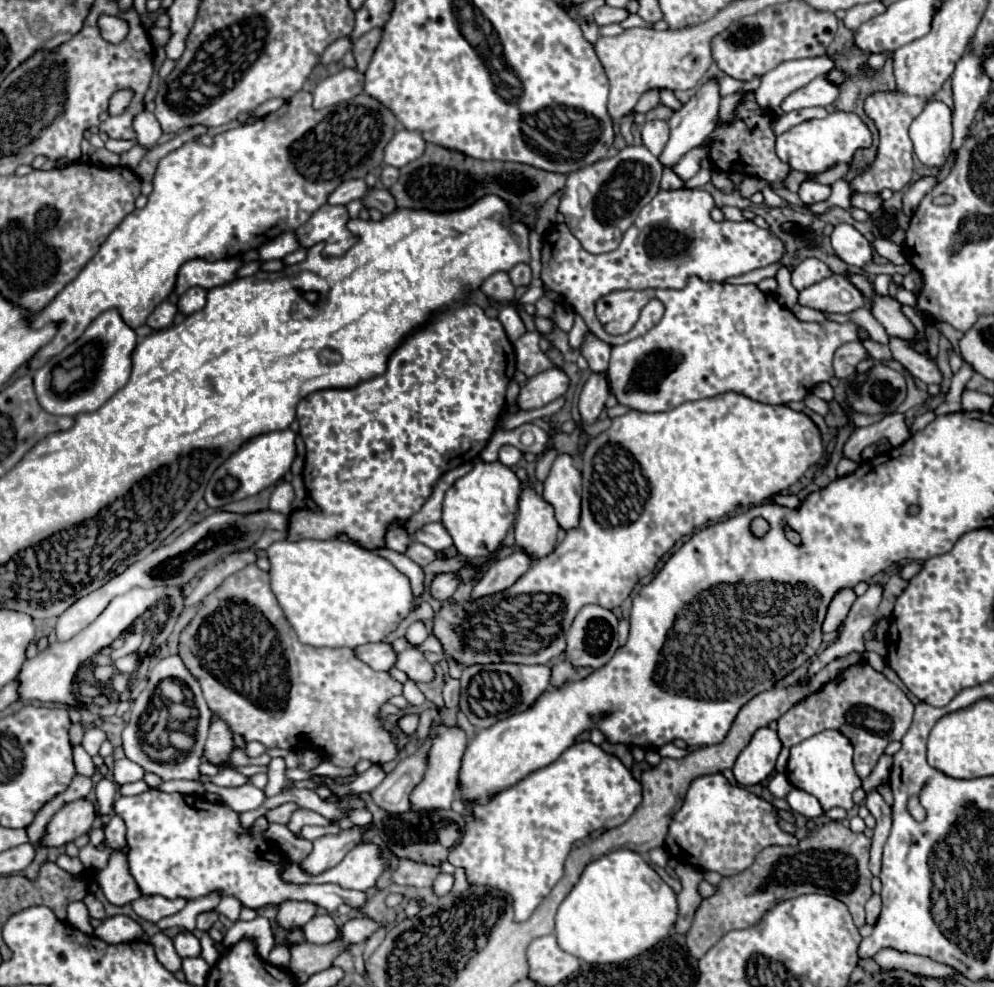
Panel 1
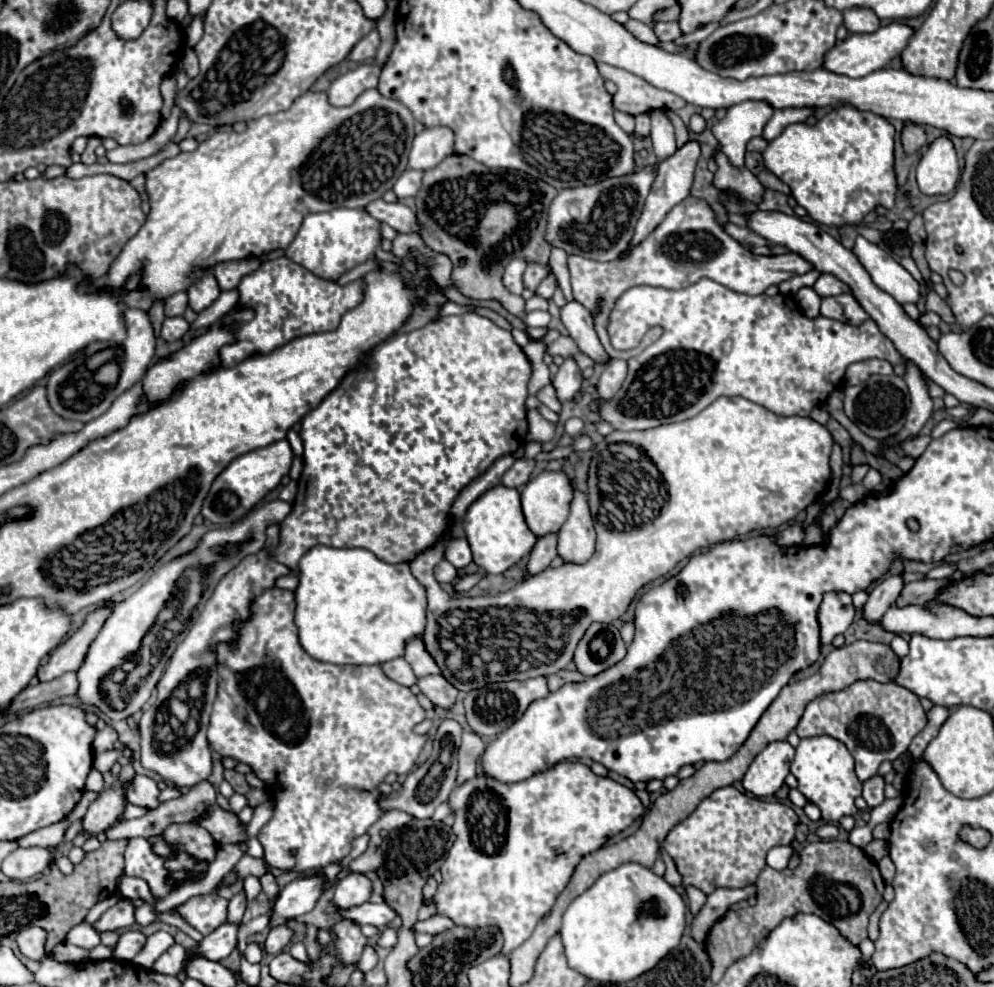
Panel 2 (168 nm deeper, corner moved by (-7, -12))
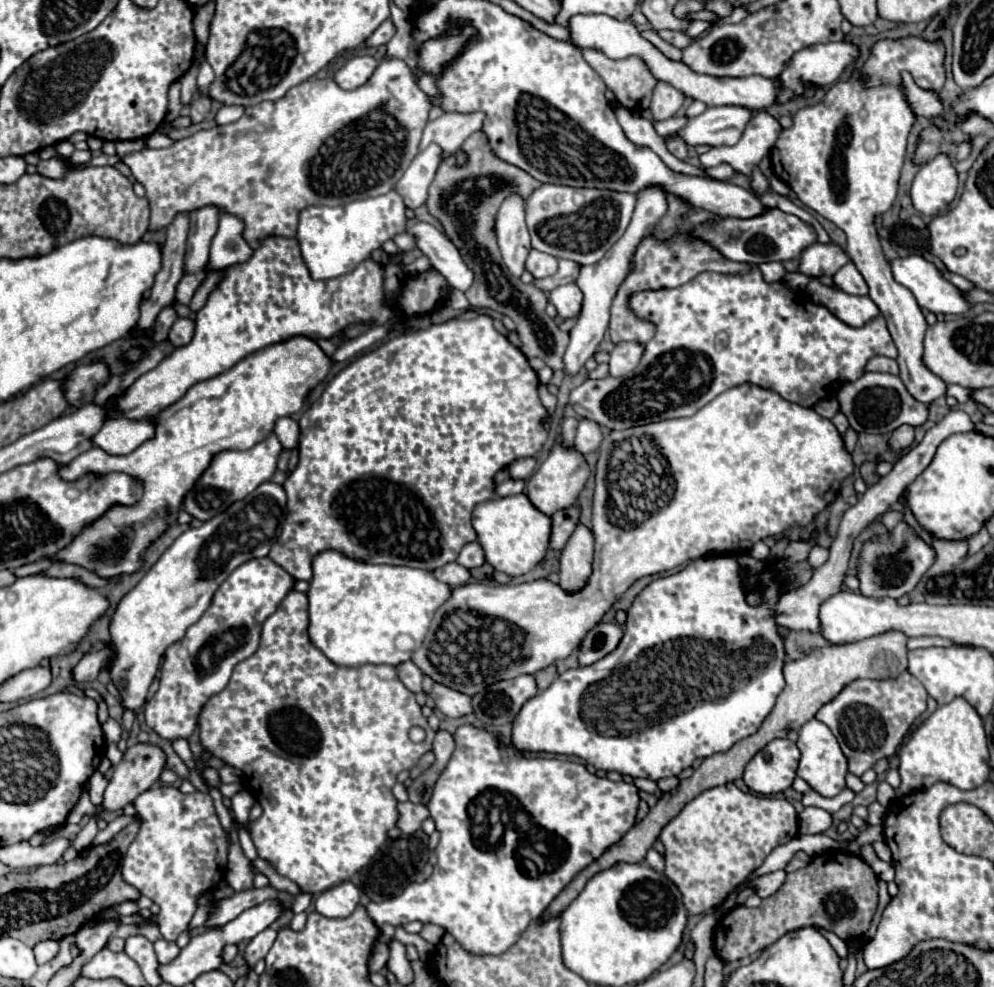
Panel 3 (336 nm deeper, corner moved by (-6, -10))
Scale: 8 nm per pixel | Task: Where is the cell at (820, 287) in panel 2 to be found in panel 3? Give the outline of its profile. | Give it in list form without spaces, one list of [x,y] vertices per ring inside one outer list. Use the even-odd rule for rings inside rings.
[[[853,262],[845,264],[845,268],[841,268],[835,276],[833,276],[835,284],[839,290],[849,292],[849,294],[857,294],[857,296],[867,296],[869,288],[865,278],[861,276],[861,272],[857,270],[857,266]]]

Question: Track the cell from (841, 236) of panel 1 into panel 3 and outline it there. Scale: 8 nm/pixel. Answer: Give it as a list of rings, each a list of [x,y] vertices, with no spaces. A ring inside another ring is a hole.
[[[913,254],[913,256],[907,256],[907,258],[897,258],[891,262],[891,270],[893,270],[893,278],[895,282],[899,282],[901,286],[909,288],[913,292],[913,296],[917,298],[917,304],[921,308],[927,308],[935,314],[965,314],[973,308],[973,304],[961,294],[961,290],[957,286],[953,286],[949,280],[945,280],[945,276],[941,274],[941,270],[925,260],[923,256],[919,254]]]

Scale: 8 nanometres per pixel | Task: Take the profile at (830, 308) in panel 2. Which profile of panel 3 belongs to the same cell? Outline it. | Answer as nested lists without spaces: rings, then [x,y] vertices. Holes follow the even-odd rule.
[[[811,278],[807,284],[807,294],[815,304],[825,304],[841,322],[849,326],[865,326],[879,316],[879,308],[869,296],[853,296],[843,290],[829,288],[817,278]]]

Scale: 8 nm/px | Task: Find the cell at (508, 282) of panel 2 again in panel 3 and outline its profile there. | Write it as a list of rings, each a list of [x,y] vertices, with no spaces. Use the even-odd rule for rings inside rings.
[[[509,194],[501,202],[499,212],[495,216],[495,230],[505,266],[515,276],[521,276],[531,244],[529,244],[529,232],[525,228],[523,200],[519,194]]]

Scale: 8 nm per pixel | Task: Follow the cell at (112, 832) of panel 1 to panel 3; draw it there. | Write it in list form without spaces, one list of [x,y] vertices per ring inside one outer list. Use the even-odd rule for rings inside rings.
[[[175,786],[149,788],[133,806],[137,808],[141,828],[127,850],[123,880],[159,904],[159,930],[165,940],[177,940],[197,910],[197,898],[217,888],[225,878],[229,852],[227,834],[215,812],[213,798],[207,792],[183,794]]]

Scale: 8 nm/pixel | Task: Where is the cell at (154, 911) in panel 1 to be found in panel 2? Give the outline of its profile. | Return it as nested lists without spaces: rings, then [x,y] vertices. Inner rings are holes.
[[[206,894],[194,896],[188,902],[176,906],[176,914],[184,918],[192,928],[196,928],[202,936],[212,934],[220,924],[226,920],[226,906],[228,900],[220,894]]]

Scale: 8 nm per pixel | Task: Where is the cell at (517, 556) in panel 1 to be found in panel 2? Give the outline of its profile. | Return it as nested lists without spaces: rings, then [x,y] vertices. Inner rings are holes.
[[[548,534],[546,538],[538,538],[538,542],[534,544],[528,562],[526,562],[526,574],[538,574],[542,570],[546,570],[552,562],[552,558],[556,556],[556,534]]]

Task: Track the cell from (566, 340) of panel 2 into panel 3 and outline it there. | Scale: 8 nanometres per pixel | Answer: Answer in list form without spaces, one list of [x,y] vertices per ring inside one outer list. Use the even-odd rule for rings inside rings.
[[[481,130],[473,132],[461,148],[469,152],[469,164],[465,168],[457,168],[453,158],[441,164],[433,184],[429,186],[427,208],[441,222],[447,238],[461,250],[461,256],[475,272],[475,284],[473,288],[469,288],[469,292],[465,292],[465,296],[473,308],[489,308],[493,312],[509,316],[517,326],[517,334],[523,342],[521,352],[527,358],[537,356],[549,368],[563,370],[563,354],[569,344],[569,334],[561,332],[557,322],[545,314],[547,294],[533,284],[523,284],[505,268],[493,232],[495,214],[501,206],[501,200],[509,192],[521,192],[521,196],[527,198],[529,192],[541,186],[541,182],[533,180],[533,176],[529,176],[525,170],[497,158],[489,146],[485,132]]]

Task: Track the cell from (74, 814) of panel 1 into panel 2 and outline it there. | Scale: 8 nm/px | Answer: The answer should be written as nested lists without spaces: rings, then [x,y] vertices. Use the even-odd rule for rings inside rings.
[[[116,782],[110,790],[100,792],[100,796],[88,806],[88,812],[82,818],[82,832],[96,836],[116,824],[118,816],[124,810],[122,802],[122,782]]]

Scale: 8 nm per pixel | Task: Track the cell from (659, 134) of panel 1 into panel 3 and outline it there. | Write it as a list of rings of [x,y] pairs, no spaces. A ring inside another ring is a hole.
[[[657,82],[653,88],[653,100],[651,100],[651,112],[657,120],[671,118],[683,104],[685,96],[677,88],[673,88],[667,82]]]

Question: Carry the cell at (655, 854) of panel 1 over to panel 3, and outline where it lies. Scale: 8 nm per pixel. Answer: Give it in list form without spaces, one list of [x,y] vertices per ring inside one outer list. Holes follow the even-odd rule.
[[[653,848],[647,852],[645,862],[647,862],[651,868],[655,868],[657,872],[663,872],[663,868],[665,868],[665,860],[663,860],[663,856],[661,856],[657,850],[653,850]]]

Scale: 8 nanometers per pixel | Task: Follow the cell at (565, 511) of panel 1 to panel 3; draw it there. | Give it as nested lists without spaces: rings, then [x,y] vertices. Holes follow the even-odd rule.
[[[577,526],[561,554],[561,582],[567,594],[577,594],[587,586],[593,572],[593,534],[585,526]]]

